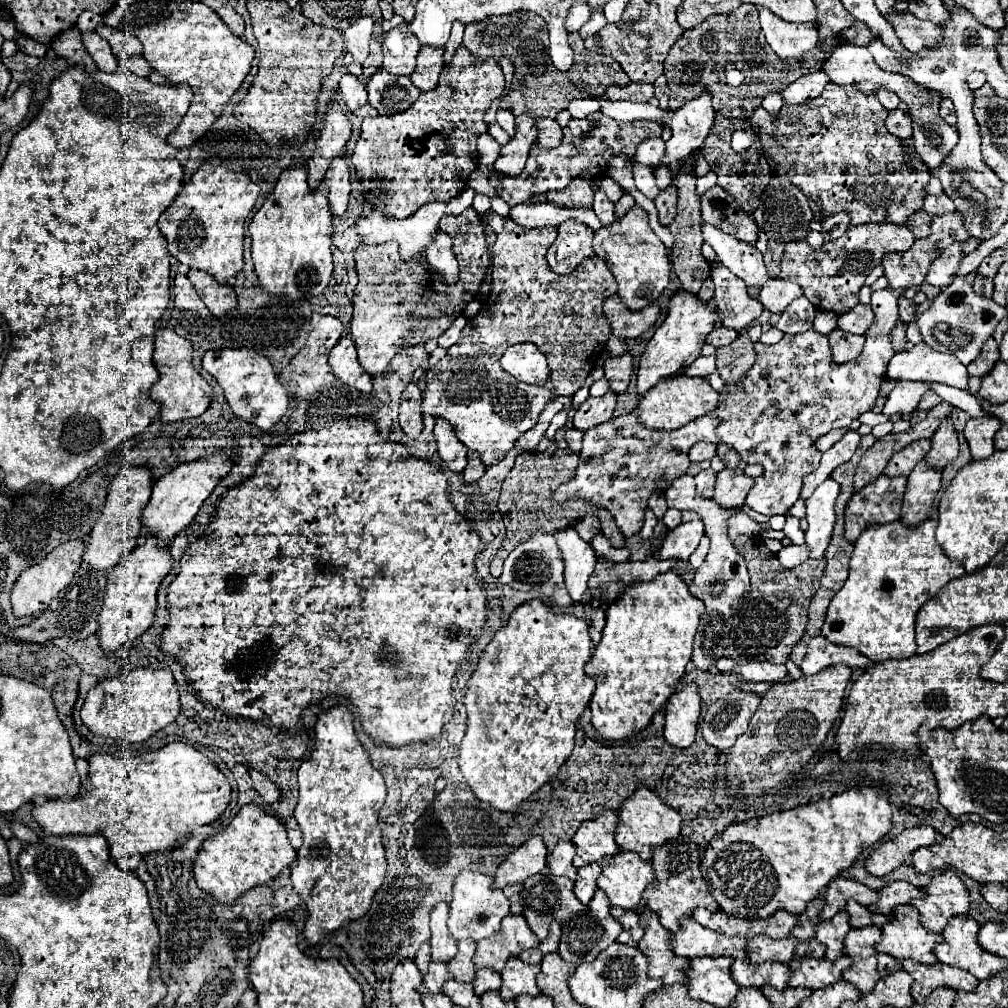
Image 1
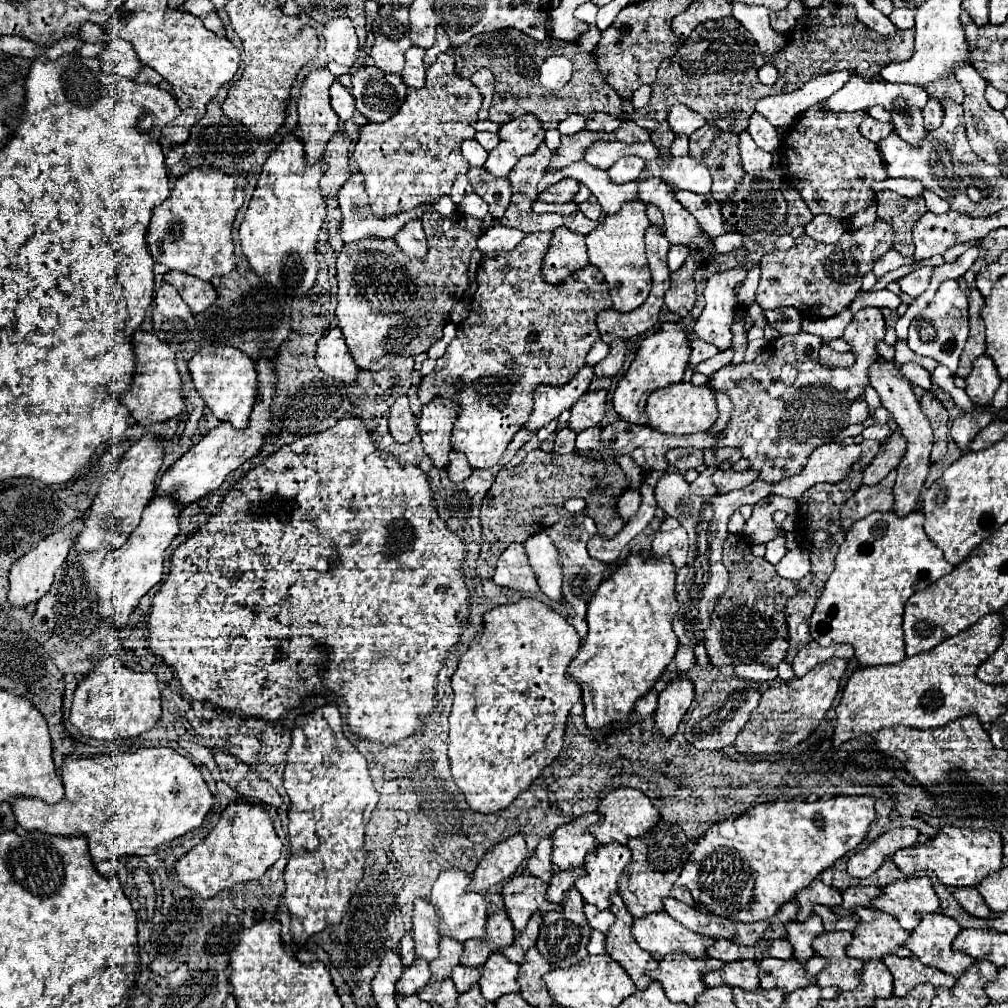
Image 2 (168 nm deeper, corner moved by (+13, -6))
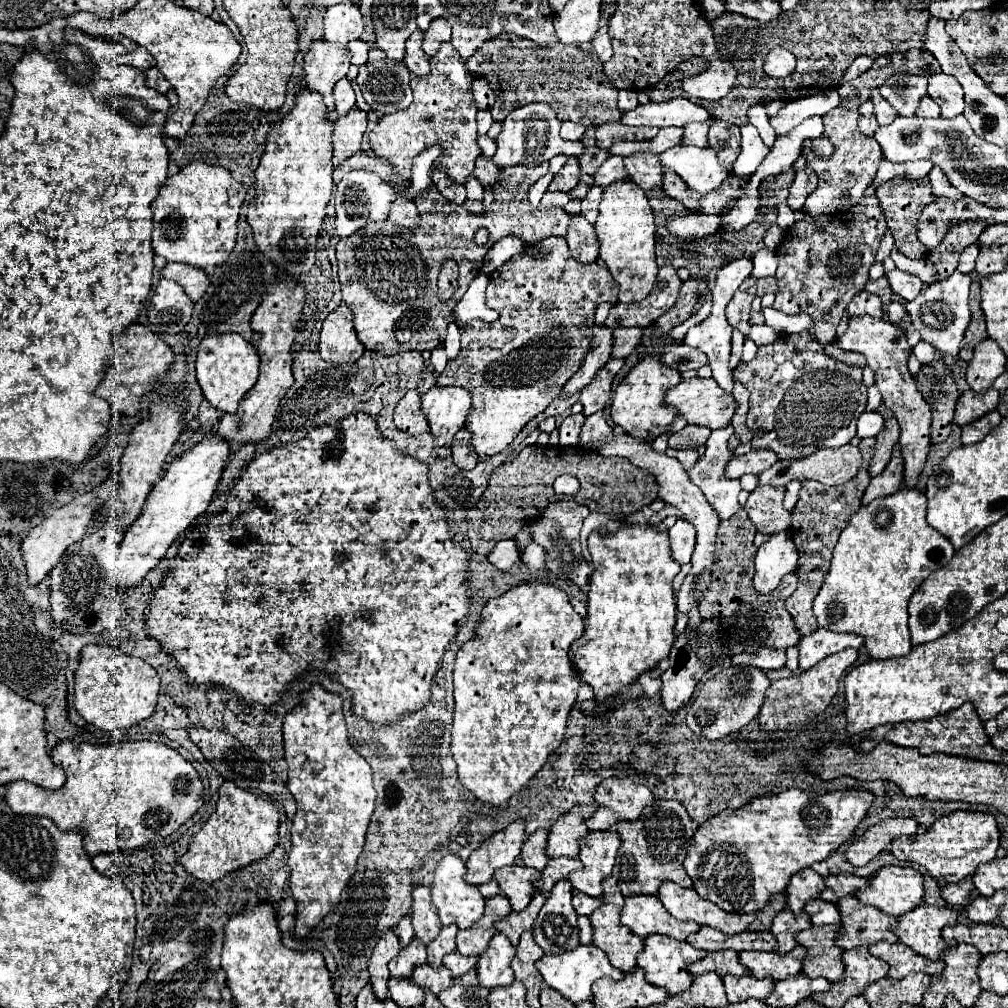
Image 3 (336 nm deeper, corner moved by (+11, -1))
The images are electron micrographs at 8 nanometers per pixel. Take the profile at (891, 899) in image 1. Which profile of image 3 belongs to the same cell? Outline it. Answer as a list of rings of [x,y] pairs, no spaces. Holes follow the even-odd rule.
[[[839,873],[839,875],[825,875],[825,889],[823,893],[819,893],[819,899],[829,901],[827,891],[831,891],[835,895],[835,899],[845,897],[845,895],[855,895],[857,889],[867,887],[867,879],[857,877],[857,875],[849,875],[849,873]]]

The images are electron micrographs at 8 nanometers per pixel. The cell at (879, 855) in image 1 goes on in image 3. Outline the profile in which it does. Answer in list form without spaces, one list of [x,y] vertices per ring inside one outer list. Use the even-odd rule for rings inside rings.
[[[885,819],[873,827],[869,827],[861,837],[857,837],[849,849],[845,851],[845,857],[851,865],[863,867],[873,857],[877,857],[885,847],[901,835],[915,835],[919,825],[915,819]]]

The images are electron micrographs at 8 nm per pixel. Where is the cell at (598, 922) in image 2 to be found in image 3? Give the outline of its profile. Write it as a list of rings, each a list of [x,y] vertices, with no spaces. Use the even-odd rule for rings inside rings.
[[[573,891],[573,909],[577,915],[591,915],[601,905],[601,899]]]

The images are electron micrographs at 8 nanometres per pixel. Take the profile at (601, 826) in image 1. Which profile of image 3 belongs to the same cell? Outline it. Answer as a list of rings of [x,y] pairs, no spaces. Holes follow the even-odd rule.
[[[581,805],[581,813],[579,813],[579,807],[573,807],[565,815],[561,815],[555,821],[555,825],[549,827],[549,839],[545,847],[547,857],[561,857],[561,855],[571,857],[571,859],[577,857],[579,839],[589,833],[583,817],[585,815],[589,817],[591,813],[595,813],[595,807],[591,807],[591,811],[587,809],[589,809],[587,805]]]

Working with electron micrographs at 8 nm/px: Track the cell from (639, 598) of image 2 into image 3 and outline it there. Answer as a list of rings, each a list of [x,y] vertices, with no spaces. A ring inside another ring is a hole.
[[[621,525],[619,531],[597,529],[589,535],[593,573],[587,593],[587,619],[585,633],[571,647],[571,661],[581,681],[589,683],[595,691],[595,701],[601,703],[607,697],[619,693],[631,685],[641,673],[653,669],[657,661],[669,657],[669,649],[675,641],[675,597],[671,583],[679,573],[679,563],[673,561],[669,549],[667,531],[659,531],[653,525]]]

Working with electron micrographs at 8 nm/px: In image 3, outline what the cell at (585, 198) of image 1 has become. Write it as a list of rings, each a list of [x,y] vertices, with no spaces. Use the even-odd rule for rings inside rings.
[[[567,157],[565,167],[553,177],[549,191],[571,191],[579,183],[579,159]]]

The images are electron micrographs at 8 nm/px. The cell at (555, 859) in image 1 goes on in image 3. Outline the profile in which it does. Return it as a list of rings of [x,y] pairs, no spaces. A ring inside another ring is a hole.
[[[537,829],[523,843],[523,849],[521,849],[523,863],[527,867],[533,867],[533,869],[541,871],[549,861],[549,857],[545,855],[545,845],[547,845],[547,829]]]

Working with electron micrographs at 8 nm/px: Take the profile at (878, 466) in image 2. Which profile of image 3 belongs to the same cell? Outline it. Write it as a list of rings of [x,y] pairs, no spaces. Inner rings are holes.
[[[895,417],[885,421],[885,427],[881,429],[881,433],[875,439],[877,439],[875,453],[873,453],[873,459],[869,463],[869,475],[871,477],[879,475],[887,467],[887,463],[891,459],[891,451],[893,451],[895,443],[899,441],[899,425],[897,425]]]

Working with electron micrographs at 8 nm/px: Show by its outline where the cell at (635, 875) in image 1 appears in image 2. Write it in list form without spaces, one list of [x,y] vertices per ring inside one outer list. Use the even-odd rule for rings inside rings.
[[[623,844],[597,846],[595,852],[585,856],[587,874],[575,882],[587,904],[597,906],[597,910],[609,908],[609,898],[617,894],[617,882],[631,862],[631,852]]]

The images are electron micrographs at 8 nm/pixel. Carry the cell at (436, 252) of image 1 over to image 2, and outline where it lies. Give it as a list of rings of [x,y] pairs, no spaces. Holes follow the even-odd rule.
[[[411,220],[397,236],[395,236],[395,242],[399,244],[399,248],[409,254],[411,258],[425,258],[425,252],[429,250],[427,248],[427,238],[423,234],[423,228],[421,228],[421,220]]]

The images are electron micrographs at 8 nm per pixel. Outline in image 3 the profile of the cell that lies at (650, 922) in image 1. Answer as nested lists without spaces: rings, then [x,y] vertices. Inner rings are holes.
[[[609,875],[603,879],[603,905],[599,909],[595,909],[595,913],[589,915],[589,921],[593,927],[593,945],[599,947],[607,955],[607,959],[611,961],[613,967],[621,969],[623,973],[629,973],[635,967],[637,953],[643,949],[643,939],[637,937],[635,933],[631,933],[631,929],[627,929],[625,925],[621,925],[621,921],[619,921],[621,907],[623,907],[623,895],[619,893],[617,881]]]

